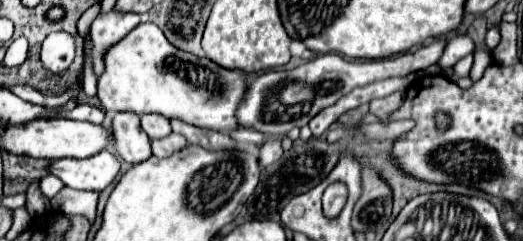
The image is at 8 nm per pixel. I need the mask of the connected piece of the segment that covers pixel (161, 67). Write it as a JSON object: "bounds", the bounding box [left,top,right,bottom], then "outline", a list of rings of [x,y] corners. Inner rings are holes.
{"bounds":[98,23,248,133],"outline":[[[140,23],[126,39],[110,47],[104,59],[106,69],[98,79],[98,99],[110,115],[124,111],[136,115],[160,113],[202,129],[222,133],[240,129],[236,111],[248,91],[248,83],[240,71],[224,69],[208,57],[196,57],[174,47],[154,23]]]}

